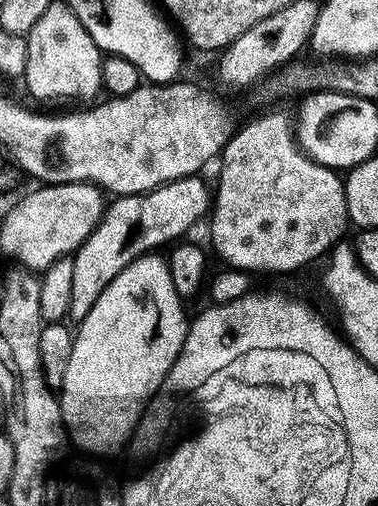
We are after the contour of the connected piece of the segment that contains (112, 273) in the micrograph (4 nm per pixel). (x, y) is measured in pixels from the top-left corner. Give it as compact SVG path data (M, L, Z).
M187 177L156 189L153 193L139 193L133 197L121 195L109 204L104 217L98 223L94 235L71 258L72 294L68 301L72 306L68 313L76 323L84 321L94 303L102 299L102 291L126 271L139 257L147 257L160 251L163 245L179 242L196 225L196 177Z

